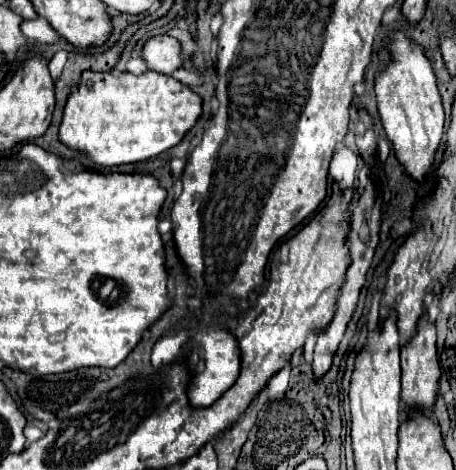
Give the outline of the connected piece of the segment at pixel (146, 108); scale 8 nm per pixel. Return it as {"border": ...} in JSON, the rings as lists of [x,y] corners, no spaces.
{"border":[[[86,70],[82,72],[76,92],[68,96],[68,102],[64,106],[64,116],[58,128],[58,140],[70,150],[86,154],[88,160],[110,168],[118,164],[148,160],[176,146],[182,140],[182,136],[194,126],[200,112],[202,112],[202,98],[172,76],[158,74],[152,70],[146,70],[140,76],[132,72],[112,74],[112,72]]]}

